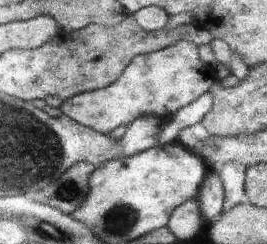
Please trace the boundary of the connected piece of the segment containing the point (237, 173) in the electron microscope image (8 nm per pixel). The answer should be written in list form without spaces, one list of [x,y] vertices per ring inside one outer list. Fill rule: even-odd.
[[[226,163],[218,169],[225,192],[223,211],[230,210],[236,205],[242,205],[247,202],[245,191],[246,169],[247,166],[240,163]]]

